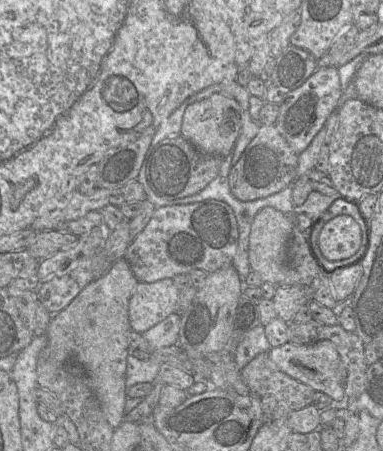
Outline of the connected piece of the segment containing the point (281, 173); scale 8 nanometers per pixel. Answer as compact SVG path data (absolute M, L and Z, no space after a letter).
M260 125L257 135L230 170L231 193L237 199L246 202L265 198L281 191L296 179L298 156L275 125Z

